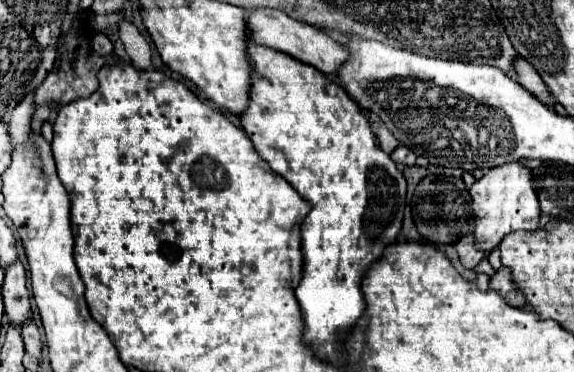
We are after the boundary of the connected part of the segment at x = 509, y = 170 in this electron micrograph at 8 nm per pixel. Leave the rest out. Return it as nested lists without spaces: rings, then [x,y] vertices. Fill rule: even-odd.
[[[510,162],[502,166],[490,168],[472,188],[472,208],[474,208],[474,240],[476,248],[490,254],[508,232],[514,230],[538,230],[540,220],[540,204],[538,196],[532,188],[532,172],[524,168],[520,162]]]

